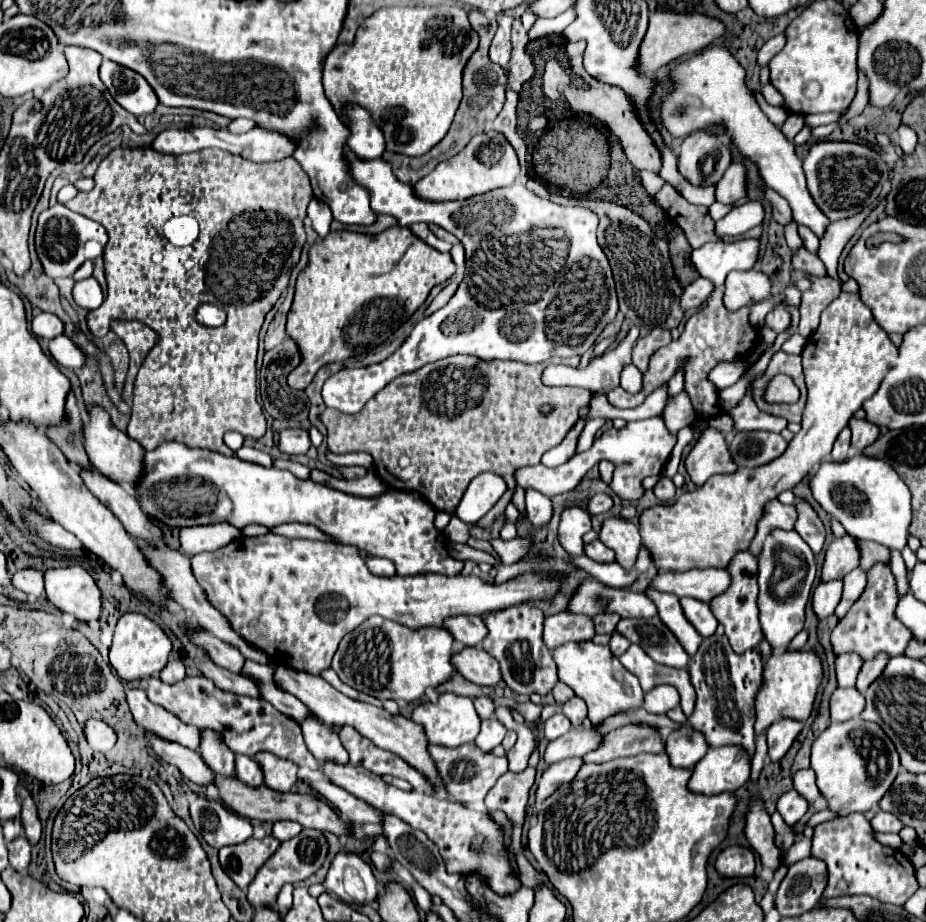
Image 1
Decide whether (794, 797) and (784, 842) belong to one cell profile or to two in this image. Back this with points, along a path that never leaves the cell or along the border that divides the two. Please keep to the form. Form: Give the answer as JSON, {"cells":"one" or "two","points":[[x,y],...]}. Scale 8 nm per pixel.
{"cells":"two","points":[[777,810],[778,813],[782,815],[782,819],[784,819],[784,821],[791,828],[793,828]]}

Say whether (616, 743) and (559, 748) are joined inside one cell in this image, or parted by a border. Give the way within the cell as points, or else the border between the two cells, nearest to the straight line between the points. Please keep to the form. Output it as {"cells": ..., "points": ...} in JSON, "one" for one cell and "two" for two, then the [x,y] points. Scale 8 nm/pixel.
{"cells":"two","points":[[582,758],[584,757],[584,755],[587,755],[590,751],[595,751],[600,746],[600,743],[605,737]]}

